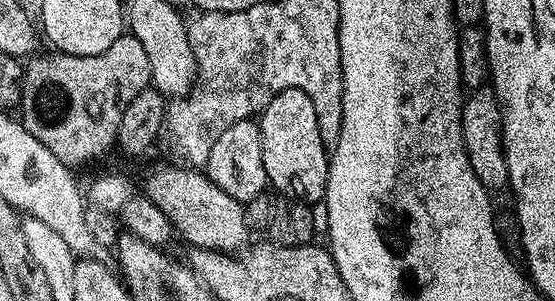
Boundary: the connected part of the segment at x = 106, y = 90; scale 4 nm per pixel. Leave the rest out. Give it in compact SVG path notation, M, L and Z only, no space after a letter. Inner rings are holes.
M124 34L101 54L92 56L70 56L68 52L58 50L48 51L48 56L42 54L26 61L23 69L23 97L19 99L18 107L23 108L21 122L33 138L45 146L54 156L72 170L78 170L82 164L91 164L102 156L107 156L116 147L119 138L119 127L125 114L125 106L141 94L141 90L151 84L149 57L145 54L141 42L130 34Z

